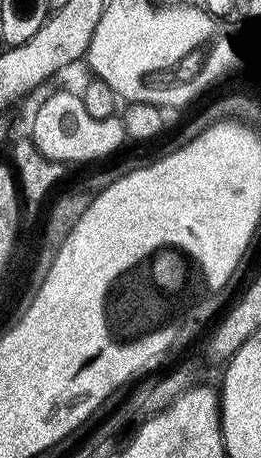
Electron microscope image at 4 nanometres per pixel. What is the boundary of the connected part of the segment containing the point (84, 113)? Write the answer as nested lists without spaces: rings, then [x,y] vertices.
[[[56,91],[50,94],[35,111],[32,119],[33,136],[48,135],[48,145],[41,149],[51,161],[63,165],[84,163],[102,159],[116,152],[127,142],[124,120],[117,114],[93,117],[86,109],[83,96],[79,92]]]

